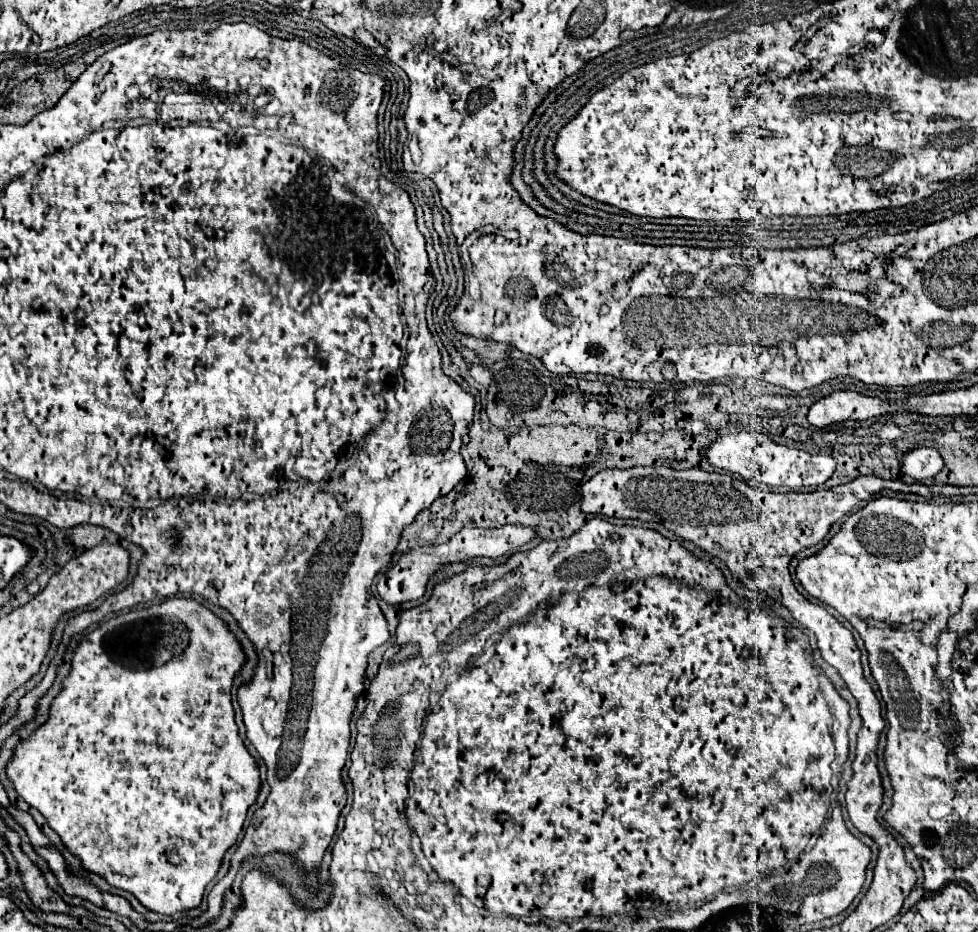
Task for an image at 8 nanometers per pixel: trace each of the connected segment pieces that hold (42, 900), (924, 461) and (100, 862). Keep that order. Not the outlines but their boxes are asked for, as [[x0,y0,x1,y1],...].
[[4,829,70,913],[902,447,944,481],[8,599,260,915]]

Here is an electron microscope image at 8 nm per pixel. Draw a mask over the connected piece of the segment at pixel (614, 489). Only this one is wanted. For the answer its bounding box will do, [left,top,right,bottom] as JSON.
[582,467,906,863]

